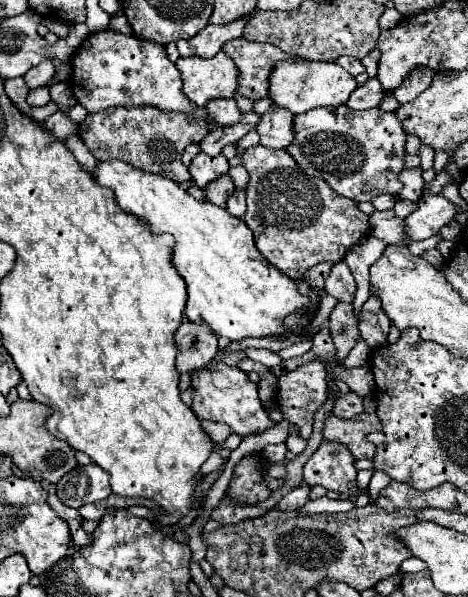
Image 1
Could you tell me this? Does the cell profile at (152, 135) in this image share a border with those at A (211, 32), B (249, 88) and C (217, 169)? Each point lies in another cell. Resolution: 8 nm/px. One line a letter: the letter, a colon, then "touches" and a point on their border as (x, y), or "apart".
A: apart
B: apart
C: touches (189, 173)

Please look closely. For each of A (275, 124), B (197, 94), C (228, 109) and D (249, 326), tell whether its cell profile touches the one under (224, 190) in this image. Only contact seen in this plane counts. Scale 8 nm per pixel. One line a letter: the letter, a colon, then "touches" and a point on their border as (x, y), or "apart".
A: apart
B: apart
C: apart
D: touches (214, 204)

